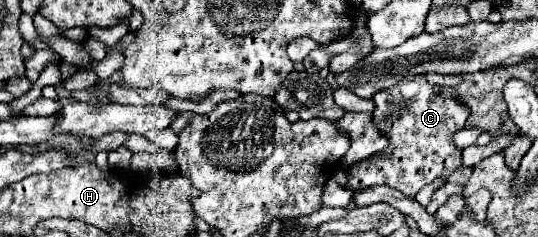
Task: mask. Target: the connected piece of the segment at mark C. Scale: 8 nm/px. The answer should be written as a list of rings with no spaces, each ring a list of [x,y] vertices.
[[[421,75],[399,81],[393,85],[393,89],[375,93],[373,101],[377,103],[373,111],[373,123],[381,133],[387,135],[389,147],[357,165],[351,165],[347,187],[357,191],[361,187],[387,185],[405,193],[407,197],[415,197],[425,185],[439,177],[447,179],[457,167],[461,167],[461,149],[455,147],[453,135],[465,127],[469,117],[467,105],[449,97],[441,97],[437,85],[427,83]]]

